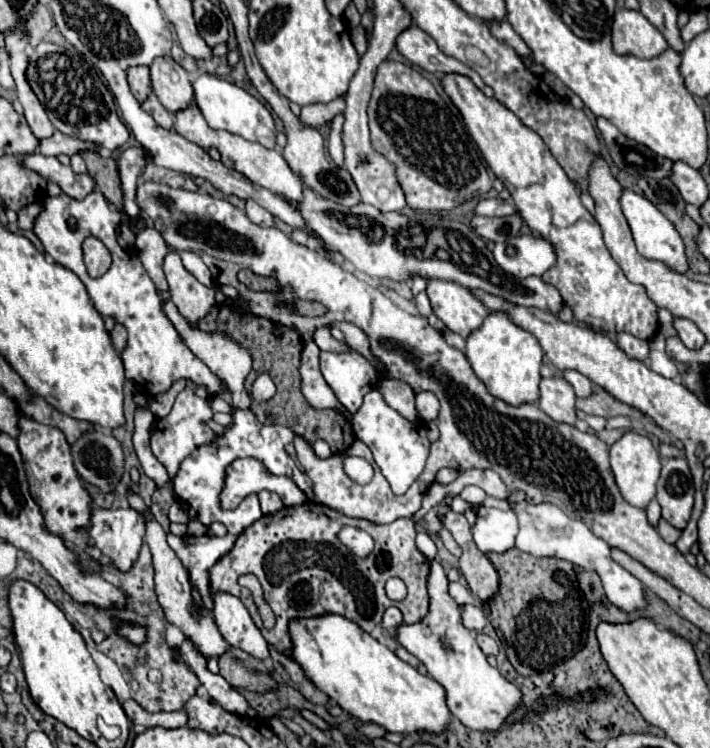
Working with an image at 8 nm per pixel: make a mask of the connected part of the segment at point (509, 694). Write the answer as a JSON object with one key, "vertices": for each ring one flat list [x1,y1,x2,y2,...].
{"vertices":[[436,560,430,562,428,596,428,614,416,624,396,626,394,638,410,654,414,654,426,666,428,676,432,676,446,690,446,704,452,716,472,730,498,730,504,718,520,704,520,690,486,662,486,656,476,644,474,634,464,628,460,606,450,598,446,572]]}

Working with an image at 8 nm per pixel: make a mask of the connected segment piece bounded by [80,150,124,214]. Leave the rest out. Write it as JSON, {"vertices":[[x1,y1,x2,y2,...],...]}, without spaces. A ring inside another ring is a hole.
{"vertices":[[82,150,80,156,84,158,84,162,88,166,88,174,94,178,94,182,100,188,100,192,104,194,104,198,110,200,124,214,124,210,122,210,122,188,120,188,116,162,110,156,98,154,94,150]]}

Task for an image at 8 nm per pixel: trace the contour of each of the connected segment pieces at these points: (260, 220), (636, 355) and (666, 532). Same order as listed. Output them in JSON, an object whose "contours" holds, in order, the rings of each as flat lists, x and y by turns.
{"contours":[[[248,200,248,202,246,202,246,214,248,214,248,218,250,218,254,224,258,224,258,226,264,226,264,228,274,226,274,216,268,214,268,210,264,210,262,206,258,206,254,200]],[[618,334,618,346,620,350,628,356,628,358,634,358,634,360,646,360,648,356,648,342,646,340,640,340,632,334]],[[660,518,660,522,658,522,658,532,660,532,662,540,668,542,668,544,674,544,680,538,680,534,682,534,682,530,676,530,672,524,664,522,664,518]]]}

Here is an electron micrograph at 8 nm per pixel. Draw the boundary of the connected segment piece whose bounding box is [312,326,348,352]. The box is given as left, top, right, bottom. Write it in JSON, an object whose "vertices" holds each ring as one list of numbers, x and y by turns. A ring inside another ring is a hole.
{"vertices":[[326,326,316,328,314,334,312,334,312,338,314,338,314,342,318,344,320,350,330,350,330,352,332,352,332,350,334,350,334,352,344,352,344,350,348,350,348,346,346,346,344,342,338,342,338,340,332,338,330,328,326,328]]}

